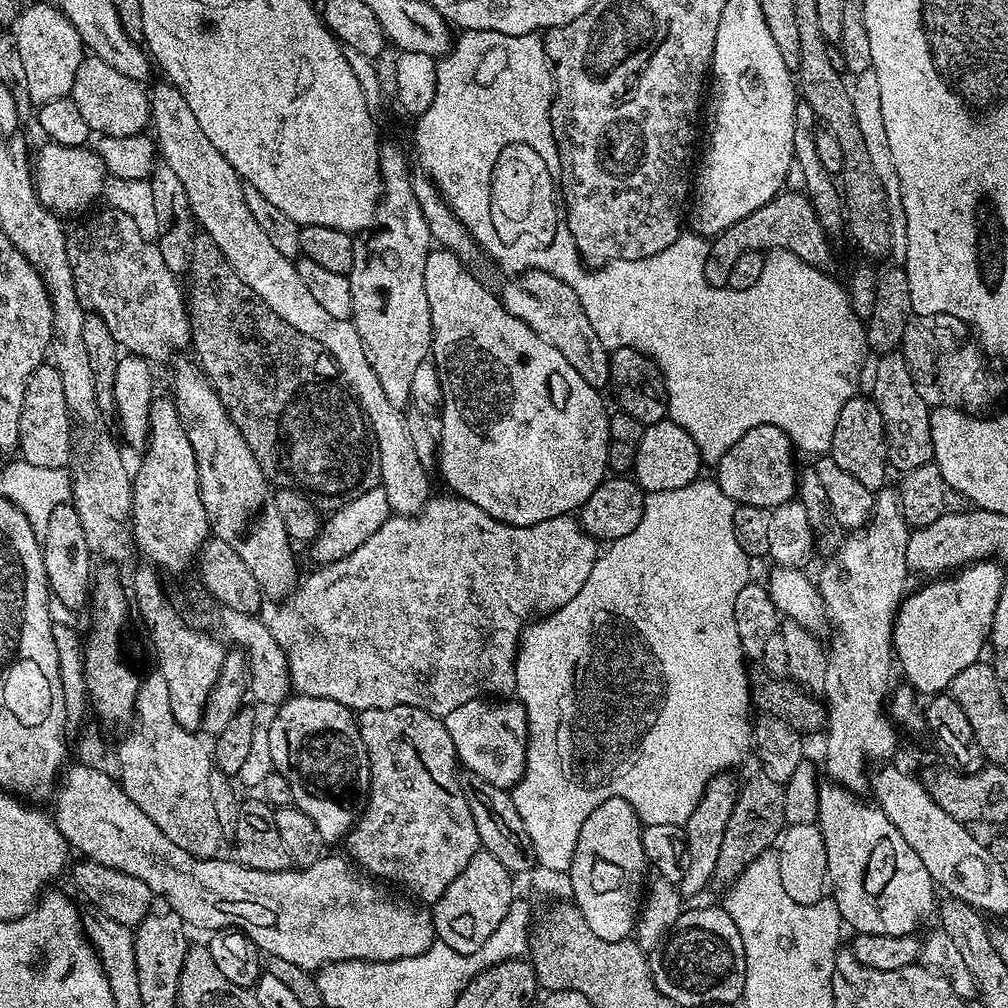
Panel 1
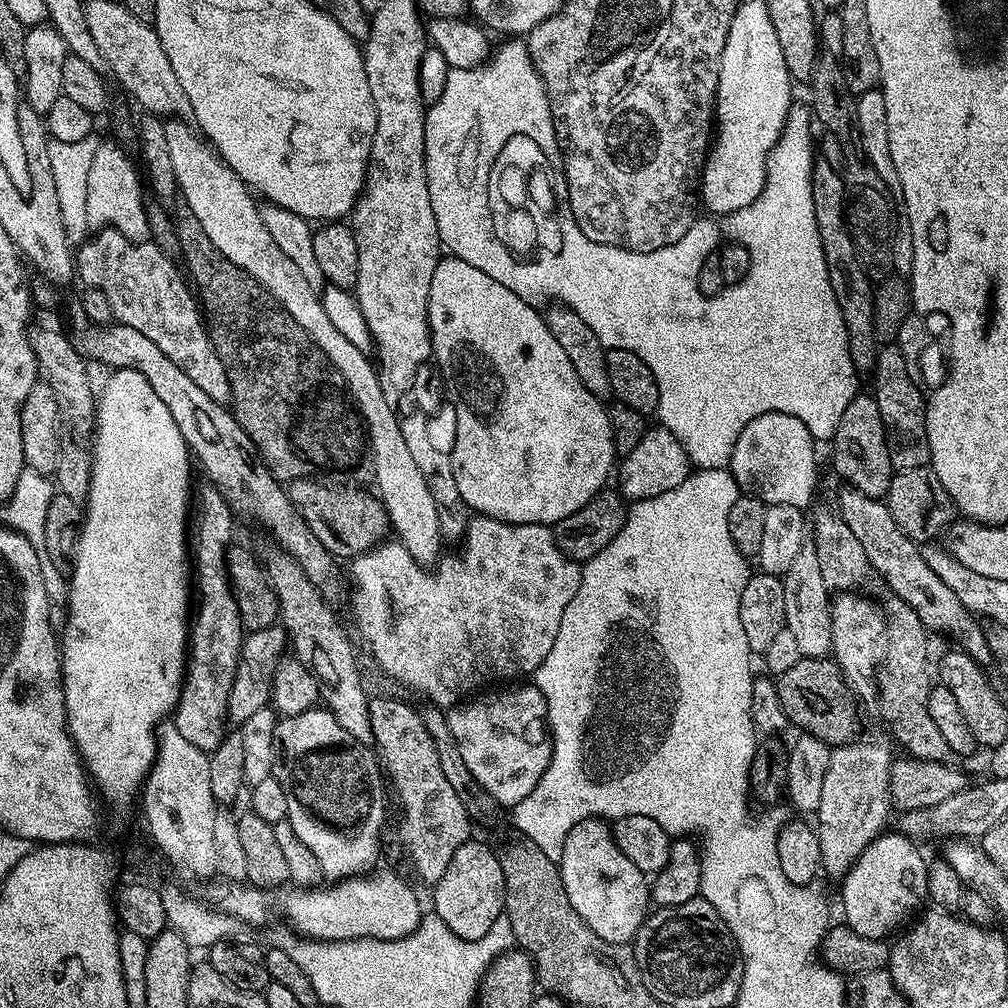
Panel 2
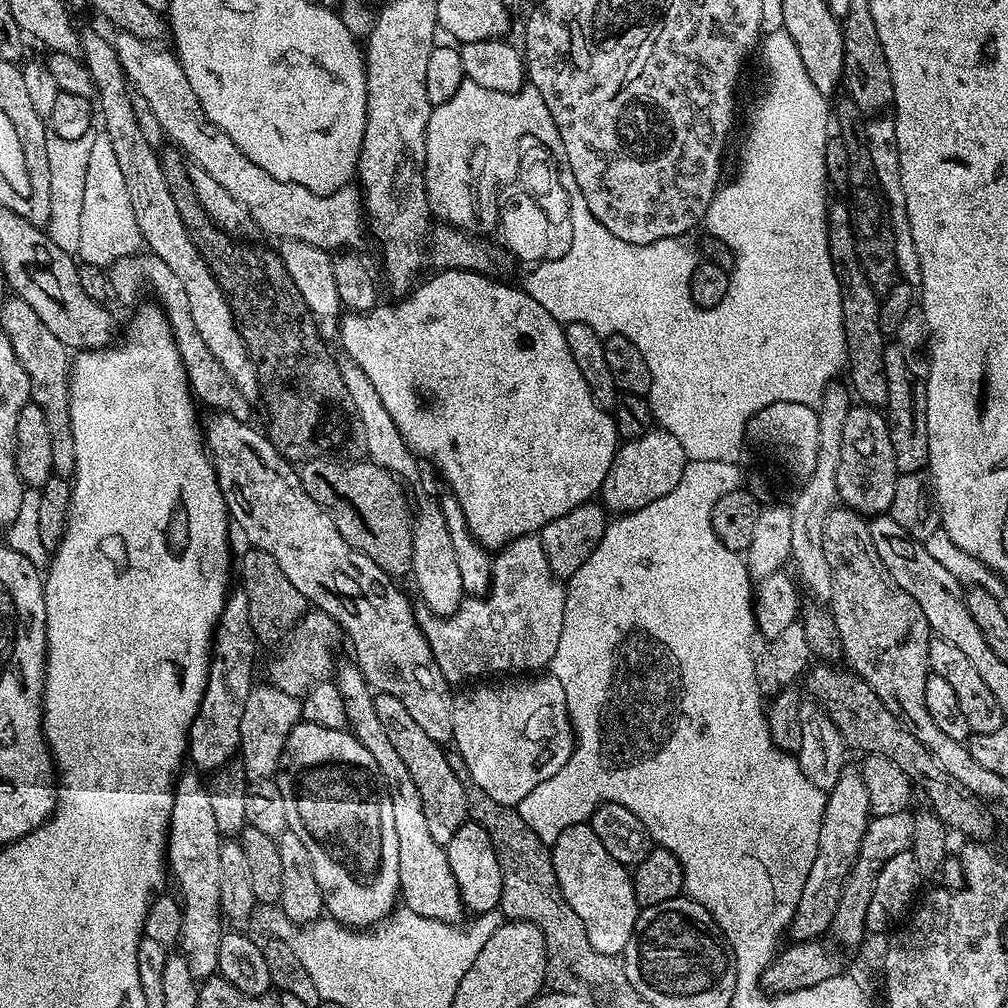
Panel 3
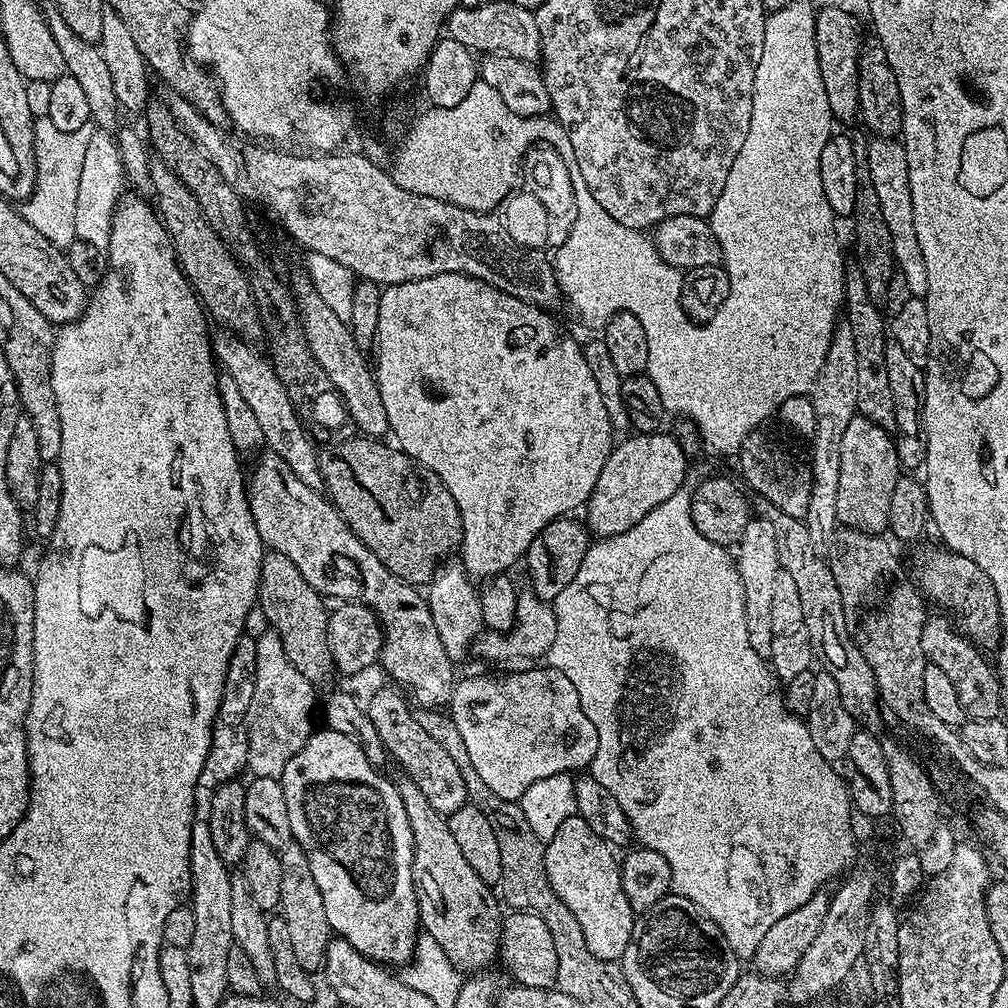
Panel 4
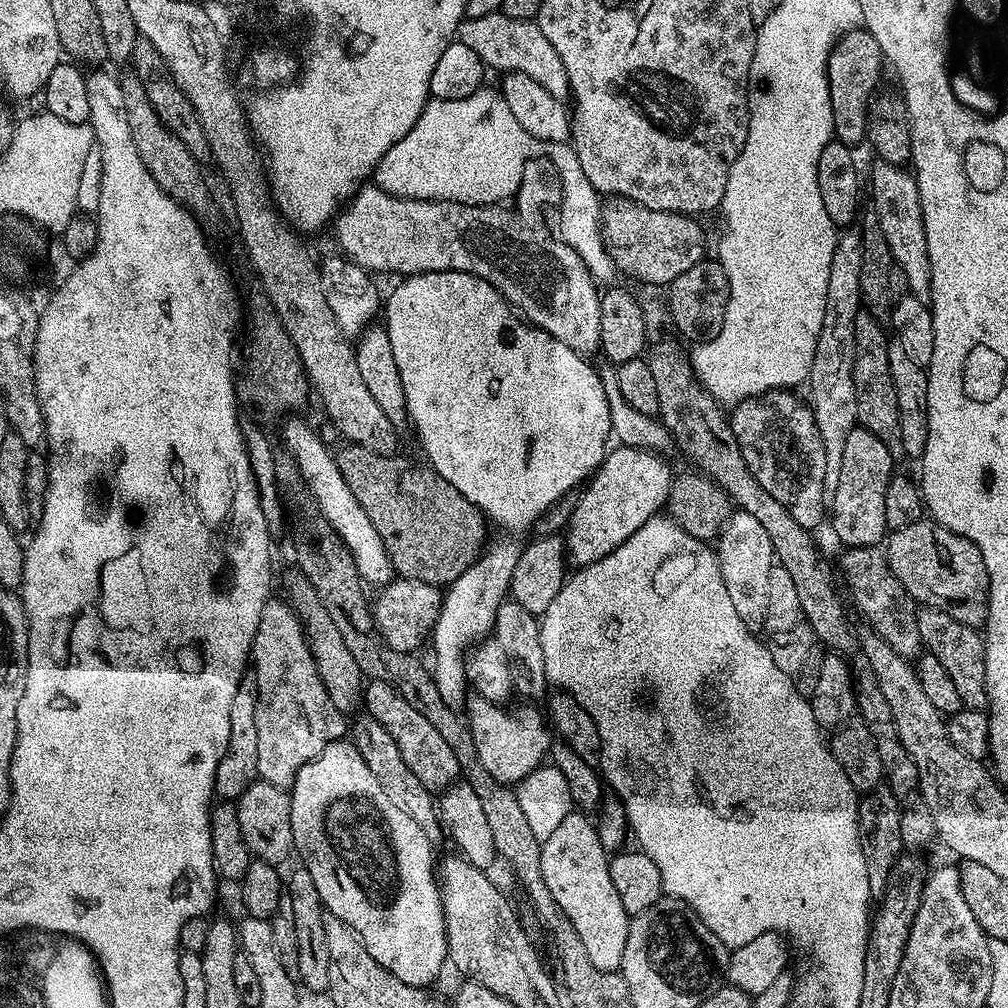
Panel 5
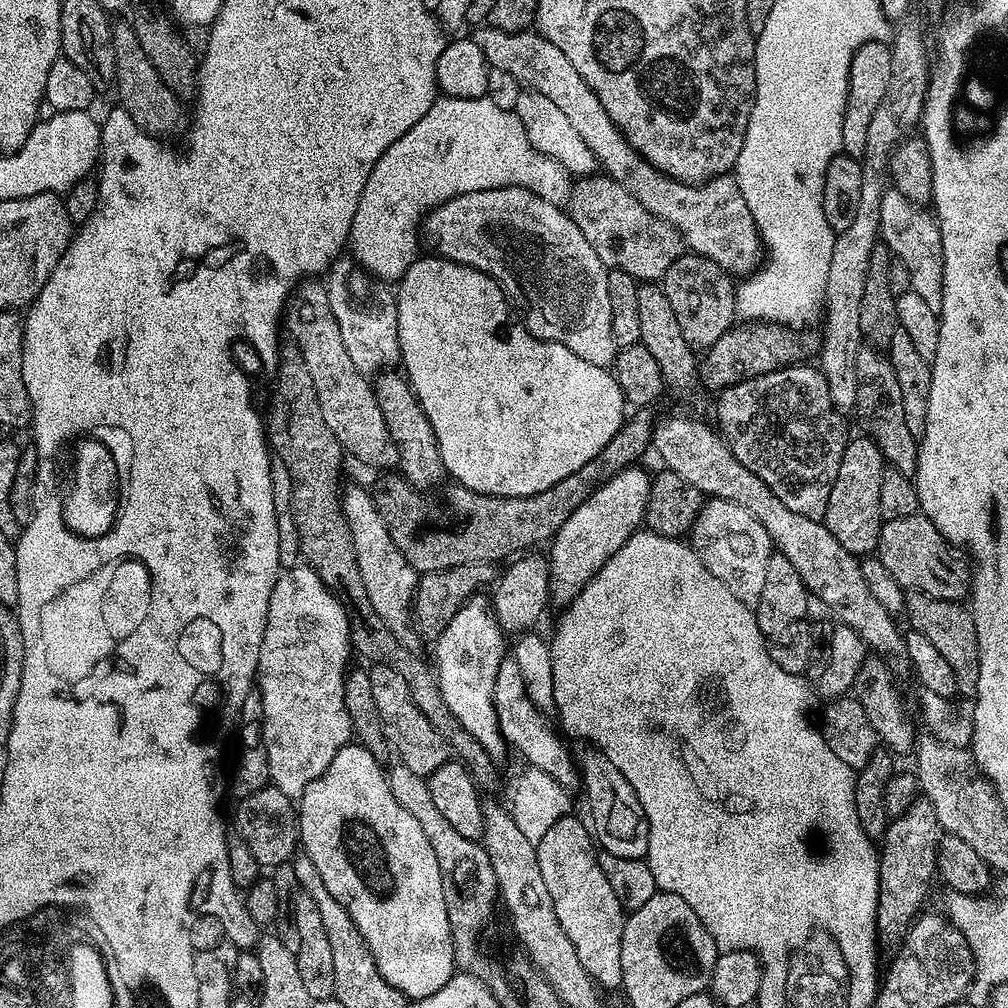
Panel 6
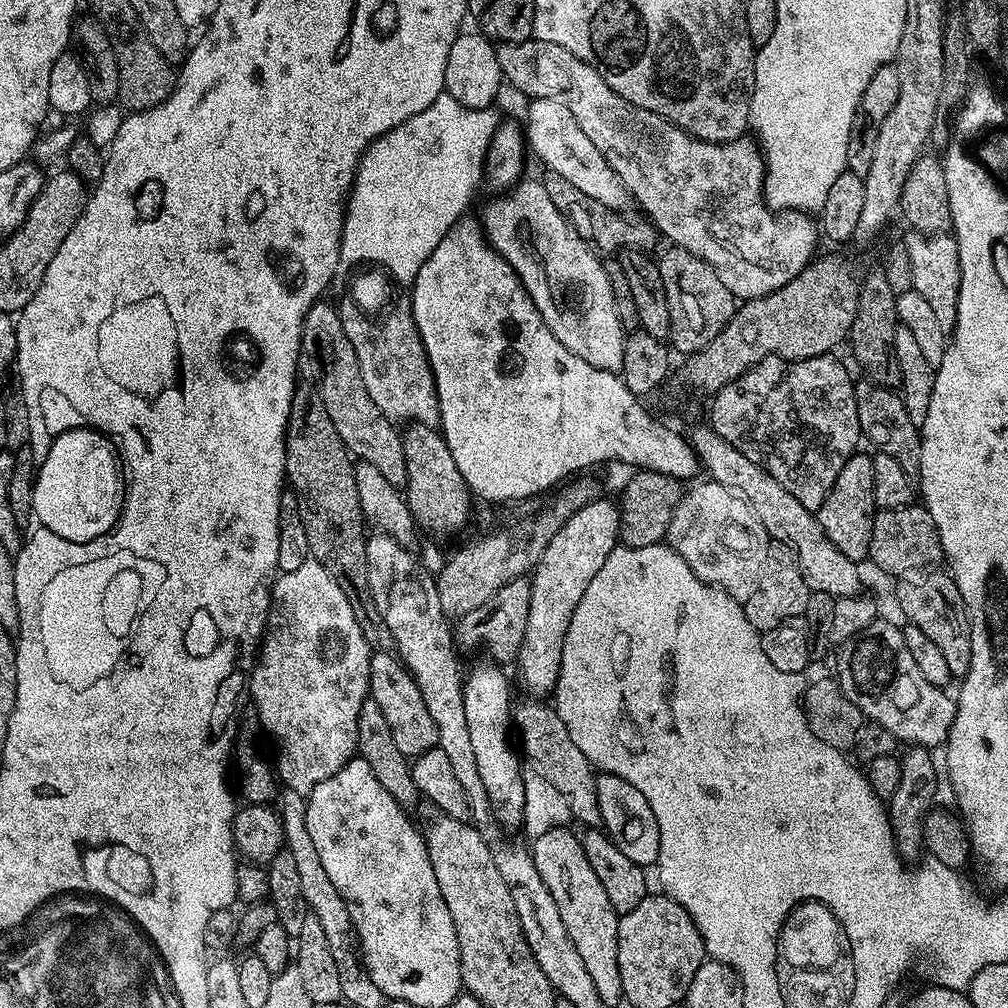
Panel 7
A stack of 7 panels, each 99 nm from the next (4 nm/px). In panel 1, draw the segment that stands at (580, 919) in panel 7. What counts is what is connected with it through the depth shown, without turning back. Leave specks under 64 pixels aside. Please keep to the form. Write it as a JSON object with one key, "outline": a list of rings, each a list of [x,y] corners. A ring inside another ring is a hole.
{"outline":[[[621,796],[606,798],[606,802],[582,822],[582,830],[578,830],[578,846],[572,851],[572,865],[568,871],[572,883],[571,899],[598,938],[618,942],[633,935],[646,888],[644,868],[646,861],[638,809]]]}

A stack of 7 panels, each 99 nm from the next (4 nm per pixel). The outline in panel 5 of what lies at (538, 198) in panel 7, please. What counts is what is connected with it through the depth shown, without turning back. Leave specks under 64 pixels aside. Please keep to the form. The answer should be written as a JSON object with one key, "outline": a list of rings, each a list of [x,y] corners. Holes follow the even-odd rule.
{"outline":[[[368,182],[356,191],[355,196],[347,201],[341,207],[340,211],[334,217],[334,225],[336,224],[336,240],[340,243],[339,251],[343,253],[347,259],[359,268],[368,269],[369,273],[376,272],[400,272],[401,277],[417,276],[419,272],[472,272],[476,276],[480,276],[486,282],[490,282],[495,288],[504,295],[504,299],[509,305],[527,323],[540,328],[546,334],[550,334],[554,338],[558,338],[558,342],[566,342],[569,352],[584,354],[583,352],[600,352],[600,339],[602,338],[602,310],[600,309],[601,289],[598,287],[598,281],[592,275],[592,271],[586,266],[586,262],[582,262],[582,258],[574,251],[572,245],[563,238],[552,236],[535,236],[528,228],[516,224],[511,228],[508,225],[508,216],[503,212],[503,207],[493,206],[490,204],[459,204],[457,200],[410,200],[399,194],[393,194],[388,188],[378,188],[375,183]]]}

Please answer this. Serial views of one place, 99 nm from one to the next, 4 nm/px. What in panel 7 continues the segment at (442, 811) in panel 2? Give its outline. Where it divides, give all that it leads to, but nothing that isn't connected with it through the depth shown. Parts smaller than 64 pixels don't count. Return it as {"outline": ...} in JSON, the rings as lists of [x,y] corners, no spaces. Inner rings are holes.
{"outline":[[[388,650],[373,651],[368,690],[371,700],[378,702],[382,715],[386,717],[386,723],[390,725],[390,738],[394,738],[398,750],[402,750],[405,758],[421,756],[437,747],[438,726],[434,726],[434,718],[430,718],[430,710],[426,710],[422,694],[399,656]]]}

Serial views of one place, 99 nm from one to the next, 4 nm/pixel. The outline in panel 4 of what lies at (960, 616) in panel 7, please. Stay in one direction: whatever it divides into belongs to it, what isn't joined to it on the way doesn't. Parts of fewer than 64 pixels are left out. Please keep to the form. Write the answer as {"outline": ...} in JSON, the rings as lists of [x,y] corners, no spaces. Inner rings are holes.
{"outline":[[[929,615],[922,626],[922,654],[925,661],[939,666],[954,682],[954,690],[969,720],[995,720],[1002,712],[1002,694],[995,667],[984,661],[985,653],[977,648],[947,615]]]}

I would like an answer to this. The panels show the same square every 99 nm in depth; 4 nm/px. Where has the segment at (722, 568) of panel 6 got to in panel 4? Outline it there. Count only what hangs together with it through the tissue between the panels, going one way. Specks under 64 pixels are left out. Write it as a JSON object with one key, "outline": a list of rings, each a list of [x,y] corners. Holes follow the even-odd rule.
{"outline":[[[759,518],[749,520],[746,530],[742,530],[738,551],[735,553],[734,559],[736,569],[740,571],[740,581],[744,591],[746,630],[750,634],[750,646],[754,646],[754,654],[766,658],[770,654],[770,642],[774,635],[770,626],[774,582],[781,572],[778,562],[778,542],[774,542],[774,526],[770,526],[770,522]]]}

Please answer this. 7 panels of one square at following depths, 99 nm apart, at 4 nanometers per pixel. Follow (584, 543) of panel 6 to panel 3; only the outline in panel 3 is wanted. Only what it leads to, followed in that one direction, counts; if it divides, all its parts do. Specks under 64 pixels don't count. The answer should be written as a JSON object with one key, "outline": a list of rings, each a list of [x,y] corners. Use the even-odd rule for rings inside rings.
{"outline":[[[653,430],[633,440],[624,440],[598,493],[603,507],[612,514],[642,510],[662,494],[670,494],[684,473],[686,457],[678,438],[663,430]]]}

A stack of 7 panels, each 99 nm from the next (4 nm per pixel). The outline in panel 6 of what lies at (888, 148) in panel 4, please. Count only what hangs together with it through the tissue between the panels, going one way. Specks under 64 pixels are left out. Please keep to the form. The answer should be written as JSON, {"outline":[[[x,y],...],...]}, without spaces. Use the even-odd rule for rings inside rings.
{"outline":[[[885,187],[880,207],[880,240],[887,244],[893,257],[903,260],[906,270],[910,270],[911,292],[925,300],[930,310],[939,313],[942,306],[942,234],[935,215],[921,205],[912,204],[906,194],[896,188]]]}

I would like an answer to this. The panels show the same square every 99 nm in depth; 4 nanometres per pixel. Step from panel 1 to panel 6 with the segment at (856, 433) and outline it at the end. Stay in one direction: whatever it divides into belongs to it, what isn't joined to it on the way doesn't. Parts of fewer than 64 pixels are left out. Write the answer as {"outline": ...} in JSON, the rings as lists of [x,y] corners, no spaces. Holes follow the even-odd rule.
{"outline":[[[856,434],[851,437],[838,466],[838,478],[830,486],[830,502],[826,502],[823,524],[841,546],[857,558],[868,558],[875,553],[880,537],[880,499],[882,498],[882,474],[885,470],[884,455],[870,437]]]}

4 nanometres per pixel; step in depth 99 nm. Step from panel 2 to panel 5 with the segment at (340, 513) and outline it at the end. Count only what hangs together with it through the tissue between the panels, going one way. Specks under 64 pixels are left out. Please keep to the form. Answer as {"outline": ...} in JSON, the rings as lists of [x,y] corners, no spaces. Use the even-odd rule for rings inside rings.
{"outline":[[[349,443],[343,447],[341,452],[335,453],[338,470],[342,470],[346,486],[350,486],[354,498],[358,498],[370,522],[374,522],[374,530],[378,530],[378,538],[382,538],[382,546],[386,546],[392,571],[399,579],[447,586],[455,582],[480,557],[490,536],[489,521],[480,508],[470,502],[470,498],[462,498],[462,494],[458,494],[458,490],[446,482],[446,478],[442,478],[430,466],[415,464],[401,454],[376,454],[374,450]]]}

